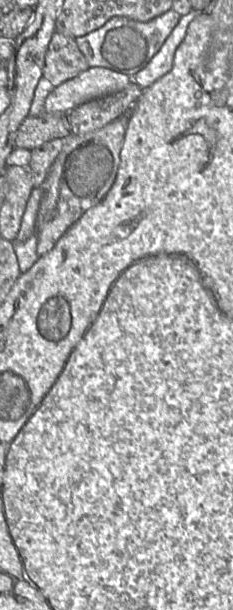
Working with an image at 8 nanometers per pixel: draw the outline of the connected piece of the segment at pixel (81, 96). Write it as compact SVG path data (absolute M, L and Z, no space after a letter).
M89 67L50 92L45 99L45 112L69 113L85 102L123 90L132 80L104 67Z

